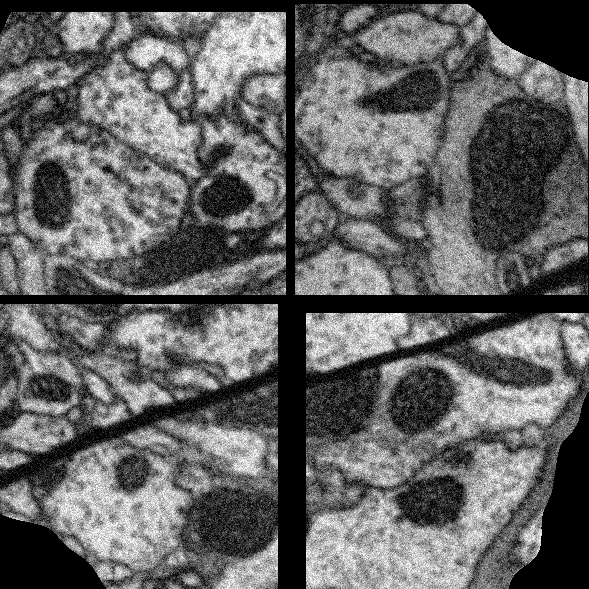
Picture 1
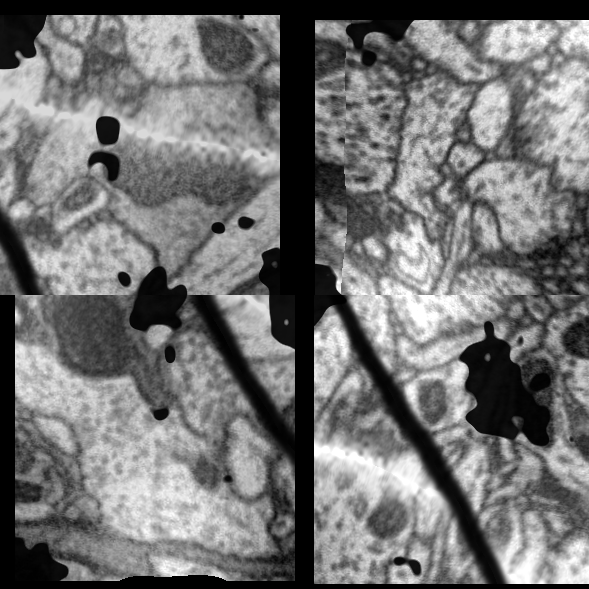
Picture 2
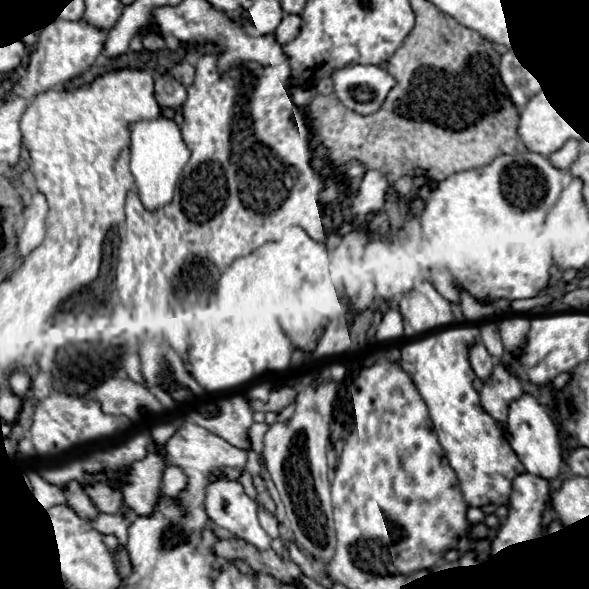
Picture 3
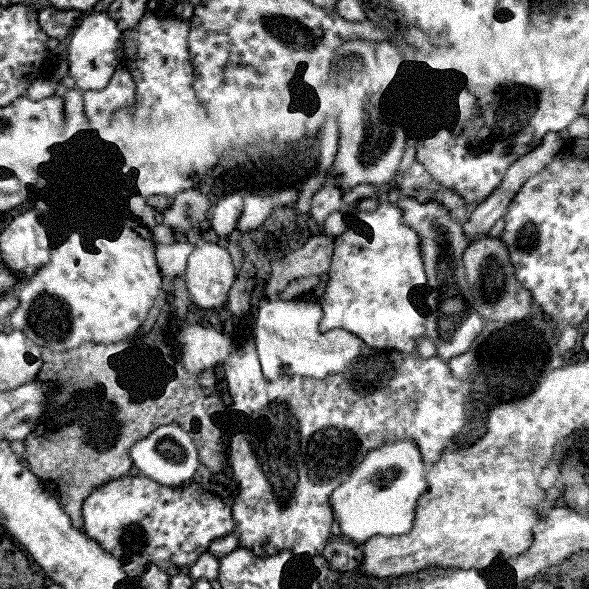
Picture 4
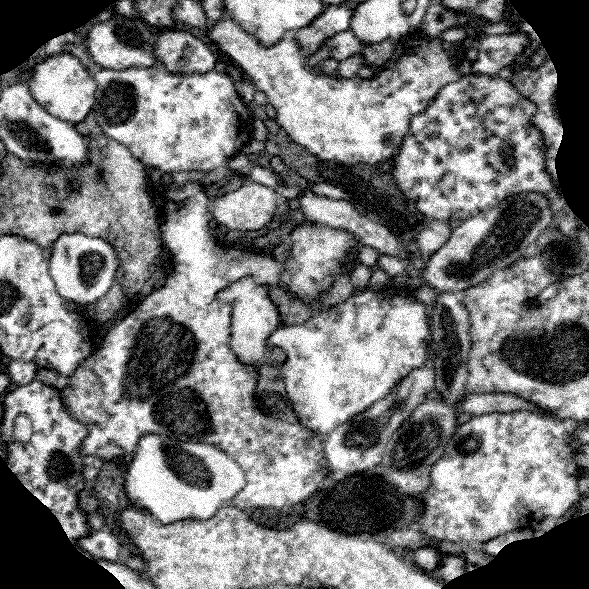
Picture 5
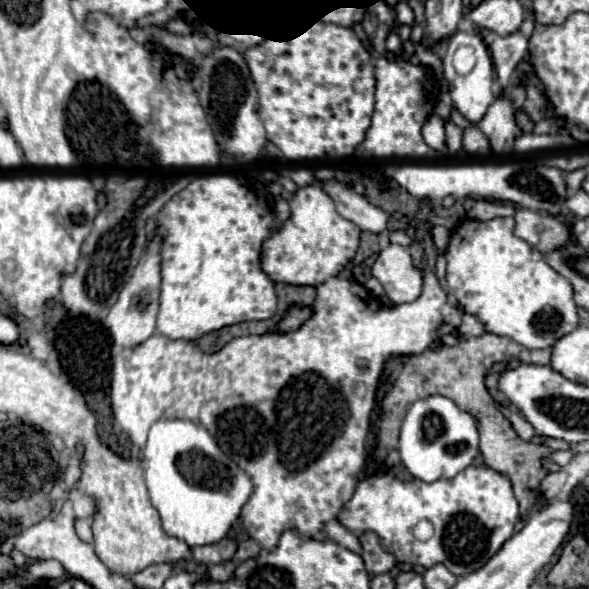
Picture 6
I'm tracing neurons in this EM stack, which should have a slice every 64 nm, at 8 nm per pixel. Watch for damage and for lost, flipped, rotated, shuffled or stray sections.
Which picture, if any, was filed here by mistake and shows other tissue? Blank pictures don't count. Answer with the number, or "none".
none

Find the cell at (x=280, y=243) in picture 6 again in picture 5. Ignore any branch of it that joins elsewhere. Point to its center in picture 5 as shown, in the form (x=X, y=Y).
(x=318, y=254)

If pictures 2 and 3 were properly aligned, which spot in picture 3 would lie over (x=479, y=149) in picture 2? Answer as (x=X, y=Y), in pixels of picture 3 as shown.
(x=516, y=401)

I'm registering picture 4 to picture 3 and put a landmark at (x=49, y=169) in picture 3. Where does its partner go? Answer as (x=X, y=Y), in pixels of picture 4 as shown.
(x=528, y=498)

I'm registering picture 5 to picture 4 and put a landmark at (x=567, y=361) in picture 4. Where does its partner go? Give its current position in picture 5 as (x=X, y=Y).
(x=395, y=550)

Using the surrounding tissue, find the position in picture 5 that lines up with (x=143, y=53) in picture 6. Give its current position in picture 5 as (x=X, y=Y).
(x=583, y=269)

